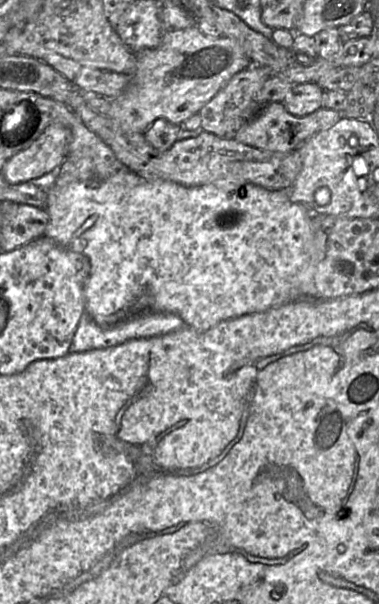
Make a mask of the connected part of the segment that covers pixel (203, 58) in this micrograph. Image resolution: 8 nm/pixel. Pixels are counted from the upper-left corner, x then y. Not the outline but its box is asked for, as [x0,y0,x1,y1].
[108,25,253,133]

